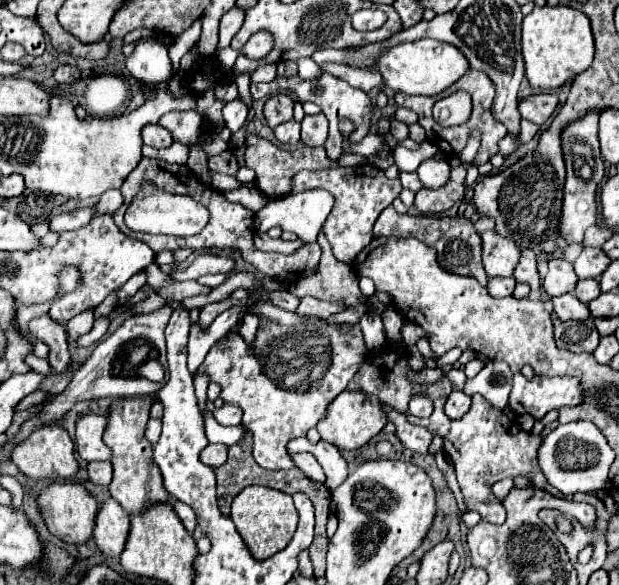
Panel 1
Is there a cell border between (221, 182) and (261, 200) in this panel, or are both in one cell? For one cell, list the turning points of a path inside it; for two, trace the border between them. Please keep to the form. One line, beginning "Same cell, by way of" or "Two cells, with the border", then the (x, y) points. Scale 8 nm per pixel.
Two cells, with the border (223, 192), (226, 193), (228, 191), (242, 189), (243, 187), (250, 188), (251, 190), (256, 188)

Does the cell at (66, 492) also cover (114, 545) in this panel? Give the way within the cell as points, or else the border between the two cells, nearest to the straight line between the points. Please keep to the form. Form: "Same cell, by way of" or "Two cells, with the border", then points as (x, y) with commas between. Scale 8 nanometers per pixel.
Two cells, with the border (93, 538), (93, 532), (96, 528), (96, 517), (99, 513), (99, 504)

